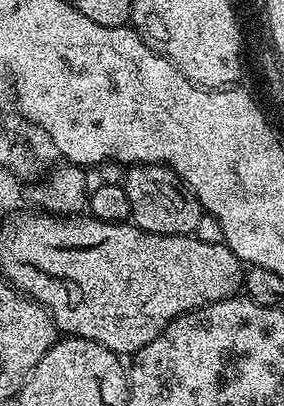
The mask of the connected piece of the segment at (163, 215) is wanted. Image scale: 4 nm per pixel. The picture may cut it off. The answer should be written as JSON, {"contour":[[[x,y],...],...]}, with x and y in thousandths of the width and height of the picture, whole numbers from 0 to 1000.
{"contour":[[[479,404],[440,416],[437,461],[468,549],[514,571],[567,581],[662,581],[683,574],[718,527],[711,500],[627,429],[581,404]]]}

